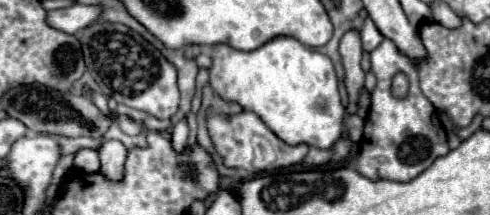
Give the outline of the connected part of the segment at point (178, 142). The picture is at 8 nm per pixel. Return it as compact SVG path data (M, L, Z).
M180 119L180 121L174 125L174 129L172 129L172 139L170 139L170 143L172 143L172 147L174 147L176 153L182 153L182 151L184 151L186 141L188 141L188 133L190 133L190 129L188 129L186 119Z

